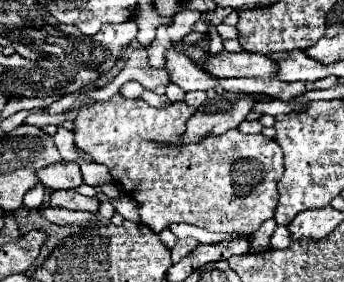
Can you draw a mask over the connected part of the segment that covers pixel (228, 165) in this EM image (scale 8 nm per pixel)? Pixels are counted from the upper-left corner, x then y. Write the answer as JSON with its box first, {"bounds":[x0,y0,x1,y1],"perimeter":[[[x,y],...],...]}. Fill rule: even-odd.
{"bounds":[74,95,284,235],"perimeter":[[[114,95],[112,99],[84,107],[78,113],[78,117],[74,119],[76,145],[82,153],[90,155],[94,163],[102,163],[108,167],[112,179],[120,183],[124,193],[138,201],[142,223],[154,233],[160,233],[172,223],[188,223],[216,233],[236,231],[250,235],[260,227],[260,223],[274,217],[274,211],[278,207],[276,185],[284,173],[282,149],[270,137],[244,135],[236,129],[202,139],[200,143],[180,143],[186,123],[196,111],[198,109],[184,101],[172,103],[164,109],[154,109],[142,99],[124,99],[120,95]],[[155,142],[171,142],[172,147],[162,149]]]}

